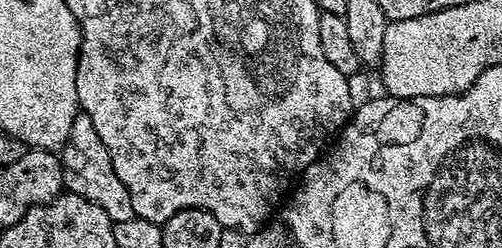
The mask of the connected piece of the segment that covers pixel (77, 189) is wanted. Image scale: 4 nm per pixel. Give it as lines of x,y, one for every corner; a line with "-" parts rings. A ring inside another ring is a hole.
80,114
72,122
72,130
60,149
60,159
65,191
75,192
80,198
100,206
100,210
104,210
104,214
108,214
108,218
115,224
135,219
128,190
124,190
124,184
120,182
120,178
116,178
116,170
112,170
112,158
108,154
108,146
100,142
100,134
96,134
96,126
92,126
92,118

